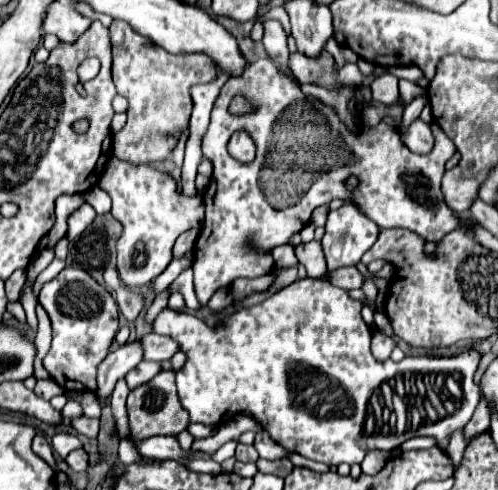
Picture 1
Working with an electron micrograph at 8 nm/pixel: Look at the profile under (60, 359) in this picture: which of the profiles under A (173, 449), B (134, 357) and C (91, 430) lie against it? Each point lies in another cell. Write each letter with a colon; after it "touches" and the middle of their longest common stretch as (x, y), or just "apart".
A: apart
B: touches (96, 370)
C: apart

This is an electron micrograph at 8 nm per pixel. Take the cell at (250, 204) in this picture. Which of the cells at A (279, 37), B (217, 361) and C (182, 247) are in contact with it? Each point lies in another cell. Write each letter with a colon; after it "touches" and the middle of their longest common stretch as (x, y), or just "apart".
A: touches (278, 66)
B: touches (363, 213)
C: touches (196, 240)

